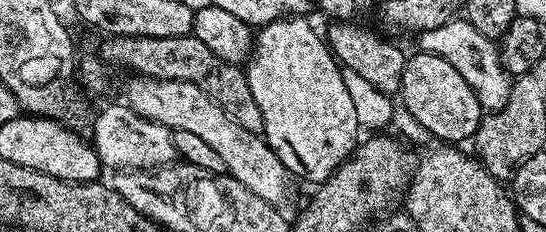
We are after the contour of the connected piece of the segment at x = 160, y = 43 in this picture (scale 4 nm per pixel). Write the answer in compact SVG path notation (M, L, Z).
M185 34L184 36L136 36L124 38L114 36L103 48L102 54L110 62L118 66L127 66L134 70L135 75L144 78L163 78L164 80L184 80L196 84L196 88L204 91L213 102L220 104L240 128L253 134L262 134L264 116L260 116L260 104L252 96L252 88L248 88L246 71L241 65L220 60L208 44L198 38Z

